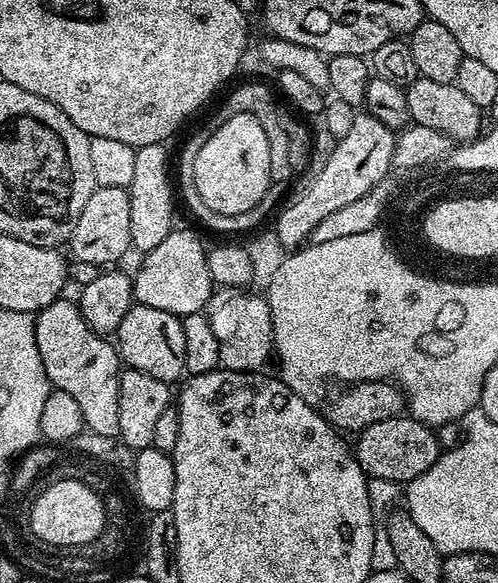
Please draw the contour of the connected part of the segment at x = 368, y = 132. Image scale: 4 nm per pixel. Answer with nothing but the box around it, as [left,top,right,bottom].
[274,111,397,251]

